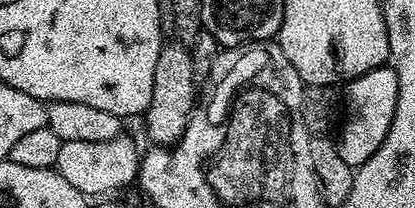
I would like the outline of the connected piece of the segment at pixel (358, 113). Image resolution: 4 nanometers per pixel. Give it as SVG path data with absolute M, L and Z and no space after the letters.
M384 67L348 80L346 85L345 120L341 125L343 134L337 137L337 144L341 159L345 159L345 163L352 167L358 167L371 158L373 151L377 151L377 147L385 143L385 135L389 135L389 127L397 111L399 84L394 68Z

